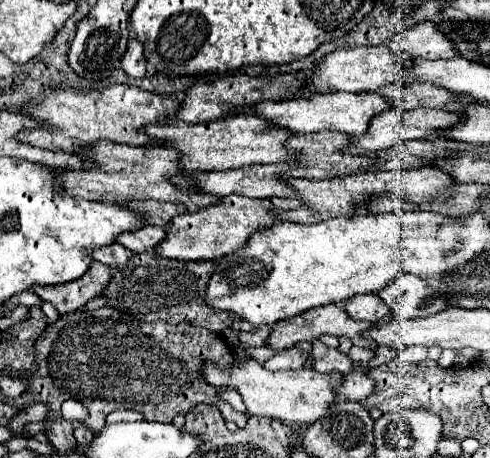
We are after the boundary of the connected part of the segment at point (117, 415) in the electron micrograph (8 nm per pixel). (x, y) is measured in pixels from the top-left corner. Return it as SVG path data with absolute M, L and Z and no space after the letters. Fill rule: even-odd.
M133 409L119 410L114 411L107 416L106 425L120 421L136 422L141 421L143 419L144 419L143 414L139 413L138 411L133 411Z

